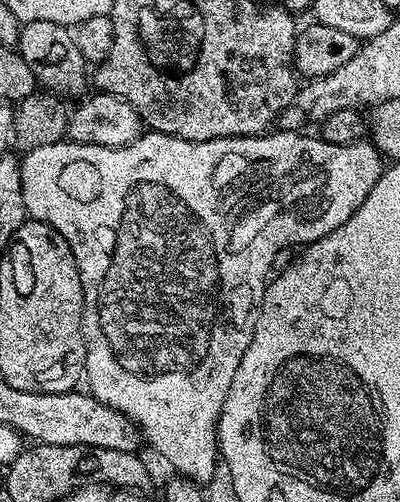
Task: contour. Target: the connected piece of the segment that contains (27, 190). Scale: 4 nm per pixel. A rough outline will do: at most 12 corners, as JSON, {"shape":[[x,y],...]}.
{"shape":[[149,130],[21,160],[83,376],[204,486],[275,254],[379,182],[359,139]]}

